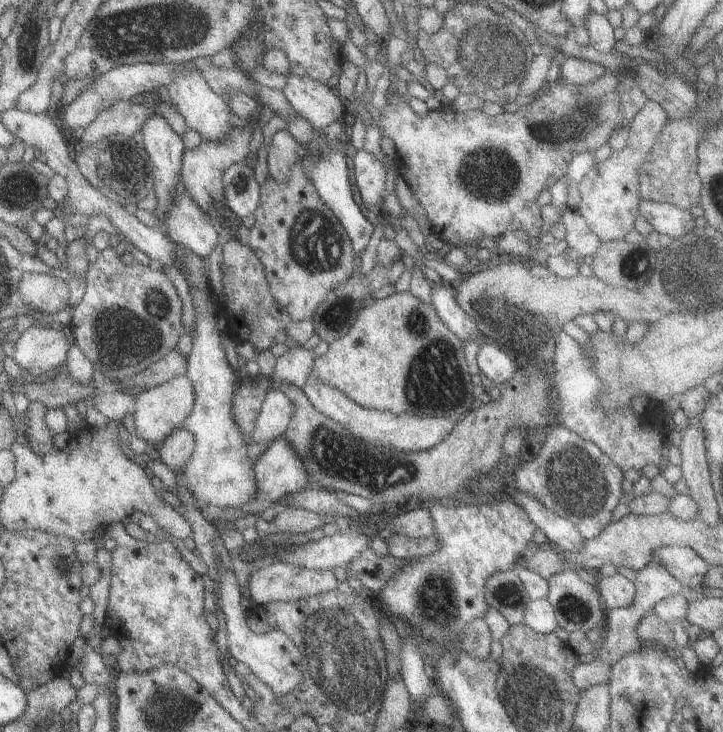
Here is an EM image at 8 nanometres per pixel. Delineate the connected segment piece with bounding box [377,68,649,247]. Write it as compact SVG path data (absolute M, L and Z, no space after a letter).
M620 68L620 70L606 70L598 80L594 82L588 82L588 84L581 84L576 86L576 84L568 84L566 80L560 79L556 82L544 83L543 88L535 94L534 102L530 104L522 105L519 110L514 113L504 113L496 114L496 116L490 113L484 112L482 110L469 110L466 112L454 112L450 108L441 108L440 110L428 111L426 116L419 116L415 114L410 105L404 100L401 100L401 96L398 93L392 94L388 91L386 95L386 106L380 109L380 118L378 118L378 126L382 131L382 136L387 136L392 138L392 142L396 144L396 172L405 178L408 183L414 198L418 200L422 210L424 210L424 216L428 218L432 226L431 235L437 236L442 241L448 244L454 244L456 247L463 247L464 245L469 245L472 243L478 244L485 237L500 238L504 232L511 230L513 233L516 230L524 230L528 233L528 236L533 243L543 232L542 227L542 207L538 206L536 201L538 196L543 190L548 190L549 186L554 184L555 180L558 180L561 176L564 176L566 168L570 161L580 153L590 152L590 150L596 152L597 148L600 148L602 144L606 144L612 132L616 128L622 126L629 126L630 121L642 110L644 104L646 104L649 99L644 96L641 88L638 88L638 83L634 80L634 70L630 68Z

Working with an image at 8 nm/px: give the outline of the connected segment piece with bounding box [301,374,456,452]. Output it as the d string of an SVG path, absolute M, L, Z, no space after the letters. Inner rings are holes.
M312 374L301 387L310 404L318 412L335 420L338 424L342 424L344 430L348 431L352 436L356 436L356 438L360 438L366 443L371 441L376 442L376 444L386 444L386 446L390 446L390 448L394 448L398 452L402 452L402 450L410 450L410 452L428 450L428 448L436 446L438 442L442 442L450 434L450 430L456 426L456 422L452 422L450 418L428 418L428 416L414 416L414 414L398 414L396 416L396 414L392 414L387 410L379 411L364 408L350 400L337 388L324 384L322 380L318 380Z

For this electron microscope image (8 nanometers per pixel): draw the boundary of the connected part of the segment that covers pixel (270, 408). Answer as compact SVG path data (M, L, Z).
M276 389L267 392L258 418L254 422L254 430L250 432L250 443L264 446L280 438L286 432L292 416L294 404L288 396Z

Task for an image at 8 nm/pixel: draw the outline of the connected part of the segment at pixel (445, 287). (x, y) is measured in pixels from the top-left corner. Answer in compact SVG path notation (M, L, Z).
M442 282L440 284L431 283L430 296L432 296L432 306L440 320L462 340L466 342L476 342L478 338L478 328L476 322L464 312L454 294L457 293L455 286Z

